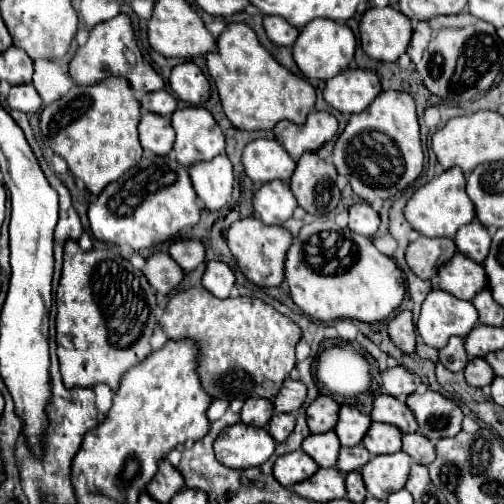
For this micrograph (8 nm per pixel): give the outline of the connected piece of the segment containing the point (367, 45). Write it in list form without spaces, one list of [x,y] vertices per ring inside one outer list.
[[[392,6],[370,8],[360,20],[362,50],[382,62],[396,62],[412,38],[412,20]]]

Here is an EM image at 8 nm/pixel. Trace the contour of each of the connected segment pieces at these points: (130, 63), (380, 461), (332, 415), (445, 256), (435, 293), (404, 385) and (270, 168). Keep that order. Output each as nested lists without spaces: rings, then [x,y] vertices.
[[[118,14],[112,20],[96,24],[90,30],[88,42],[76,50],[76,54],[70,62],[70,76],[78,84],[96,84],[108,76],[124,76],[124,78],[128,78],[128,82],[136,94],[164,90],[162,76],[148,62],[144,62],[144,58],[138,50],[132,20],[128,14]]]
[[[404,452],[374,456],[360,470],[366,490],[374,498],[386,500],[392,492],[404,488],[410,474],[410,464],[412,464],[412,458],[408,458],[408,454]]]
[[[322,394],[318,396],[306,410],[308,414],[308,426],[312,434],[320,434],[320,432],[330,432],[334,430],[336,422],[338,422],[338,412],[340,412],[340,404],[336,400],[332,400],[330,396]]]
[[[418,236],[406,250],[406,262],[422,280],[430,280],[438,266],[456,254],[452,238],[426,238]]]
[[[434,288],[428,292],[420,320],[418,334],[428,346],[444,348],[450,336],[466,336],[478,324],[478,314],[472,302],[458,300],[446,290]]]
[[[396,366],[382,372],[382,386],[390,396],[404,402],[406,396],[410,396],[416,390],[422,390],[422,380],[418,374],[412,374],[406,368]]]
[[[254,140],[244,148],[242,164],[256,184],[266,184],[272,180],[284,180],[290,182],[296,162],[290,158],[290,154],[280,146],[276,140]]]

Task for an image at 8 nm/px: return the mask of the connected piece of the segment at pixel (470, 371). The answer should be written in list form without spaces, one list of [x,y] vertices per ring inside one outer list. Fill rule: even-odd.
[[[472,358],[468,362],[464,374],[466,374],[468,384],[476,386],[476,388],[484,388],[494,378],[494,370],[492,370],[492,366],[484,358]]]

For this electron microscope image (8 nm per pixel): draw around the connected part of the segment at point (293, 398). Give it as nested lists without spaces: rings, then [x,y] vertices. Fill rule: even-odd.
[[[196,286],[178,292],[176,296],[170,298],[160,318],[160,326],[164,328],[170,340],[194,338],[198,342],[200,346],[198,374],[204,390],[212,398],[228,398],[228,400],[248,398],[240,412],[244,424],[266,428],[270,422],[268,432],[276,442],[284,442],[290,436],[292,428],[296,426],[296,418],[292,414],[298,412],[306,400],[306,384],[286,378],[290,370],[296,366],[294,350],[298,340],[302,338],[302,330],[296,322],[292,322],[288,316],[280,314],[278,310],[274,310],[272,306],[264,304],[258,298],[238,296],[220,300],[206,288]],[[252,396],[264,396],[264,398],[252,398]],[[274,408],[276,412],[290,412],[290,414],[274,414]]]

